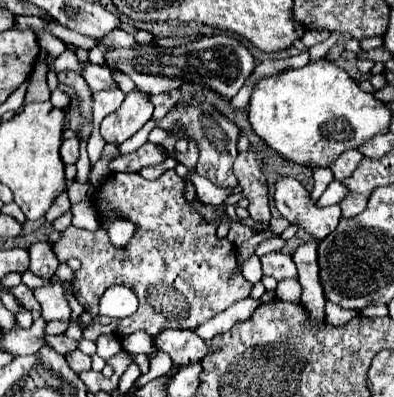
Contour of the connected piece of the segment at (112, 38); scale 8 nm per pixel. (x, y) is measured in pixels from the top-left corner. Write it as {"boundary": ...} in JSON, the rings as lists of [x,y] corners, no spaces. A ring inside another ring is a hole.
{"boundary":[[[114,29],[111,31],[101,40],[101,43],[121,47],[134,47],[137,45],[137,42],[133,39],[133,36],[127,34],[127,32],[121,29]]]}

